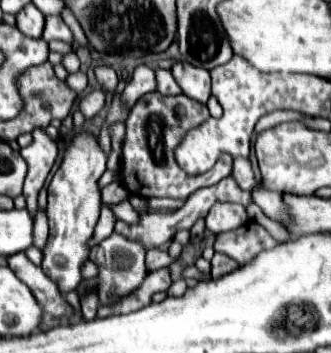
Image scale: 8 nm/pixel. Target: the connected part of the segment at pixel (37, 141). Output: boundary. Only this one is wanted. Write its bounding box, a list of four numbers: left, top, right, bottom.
[20,129,58,215]

